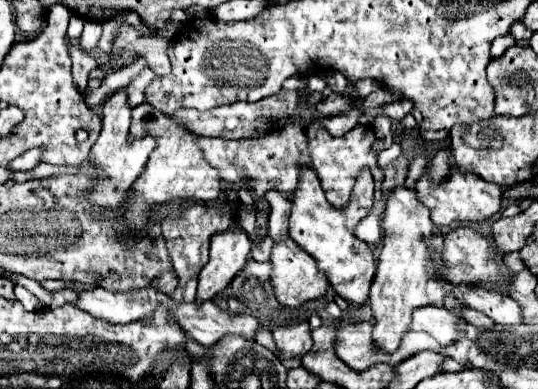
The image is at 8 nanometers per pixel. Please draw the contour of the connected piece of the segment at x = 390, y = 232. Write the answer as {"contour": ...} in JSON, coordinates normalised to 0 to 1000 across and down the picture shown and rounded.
{"contour":[[[742,478],[723,499],[712,602],[712,638],[686,746],[686,781],[693,802],[693,889],[704,905],[734,905],[749,859],[764,843],[768,797],[797,781],[820,781],[838,756],[838,730],[816,704],[827,689],[823,591],[801,571],[797,545],[775,514],[771,488]]]}

